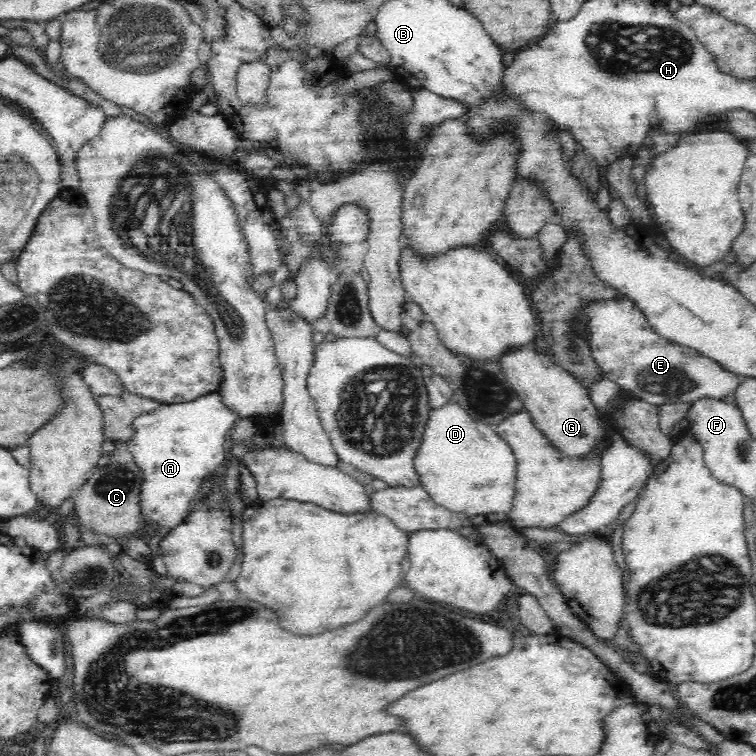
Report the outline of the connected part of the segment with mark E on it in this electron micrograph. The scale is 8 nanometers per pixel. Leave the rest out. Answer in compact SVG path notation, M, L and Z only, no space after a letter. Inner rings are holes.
M621 296L615 300L592 302L586 308L586 313L590 315L591 320L588 325L590 325L592 355L600 363L605 379L620 385L629 396L659 407L662 404L678 404L678 402L690 404L700 398L723 400L725 396L734 394L742 382L738 376L727 372L716 361L700 356L695 350L673 344L673 342L668 342L658 336L647 323L644 313L632 304L633 302L629 298Z

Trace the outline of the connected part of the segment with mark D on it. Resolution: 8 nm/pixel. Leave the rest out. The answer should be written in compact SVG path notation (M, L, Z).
M448 402L430 412L414 459L421 485L436 504L484 518L481 525L506 520L515 494L517 458L492 426L473 419L460 404Z

